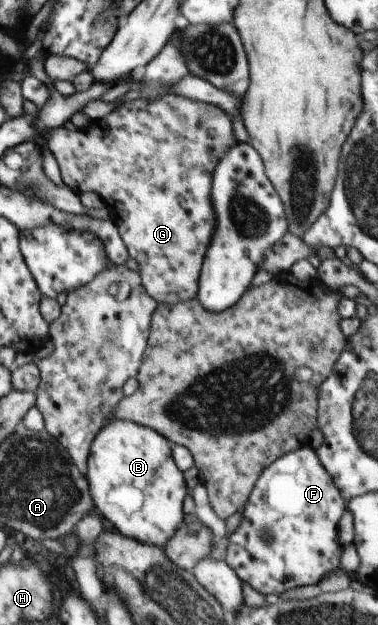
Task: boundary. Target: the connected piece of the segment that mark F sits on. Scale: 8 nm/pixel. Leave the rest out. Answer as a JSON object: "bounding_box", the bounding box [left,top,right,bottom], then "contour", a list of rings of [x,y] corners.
{"bounding_box":[225,446,347,596],"contour":[[[305,446],[282,455],[261,472],[243,505],[243,519],[229,536],[225,562],[243,583],[264,596],[318,584],[331,571],[341,567],[339,561],[344,546],[339,542],[337,527],[347,509],[346,504],[313,448]]]}

